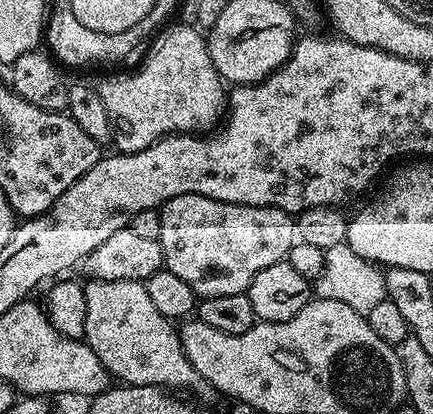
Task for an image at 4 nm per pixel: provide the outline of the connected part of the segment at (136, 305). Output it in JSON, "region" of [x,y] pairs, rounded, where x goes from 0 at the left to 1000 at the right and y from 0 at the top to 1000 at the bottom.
{"region":[[[219,674],[194,686],[201,708],[201,795],[194,826],[206,831],[219,862],[238,872],[254,908],[282,928],[349,930],[360,925],[383,940],[418,940],[409,935],[446,935],[460,925],[460,908],[441,872],[432,872],[432,853],[418,831],[411,792],[367,746],[349,717],[339,717],[333,681],[312,679],[238,679]]]}

